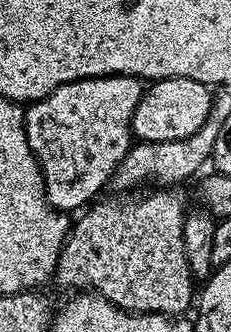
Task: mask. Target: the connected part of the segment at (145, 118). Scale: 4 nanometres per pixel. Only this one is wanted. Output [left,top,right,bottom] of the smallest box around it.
[134,77,211,143]

